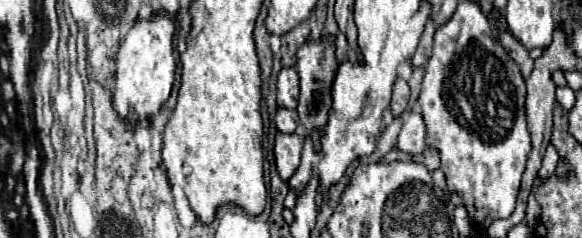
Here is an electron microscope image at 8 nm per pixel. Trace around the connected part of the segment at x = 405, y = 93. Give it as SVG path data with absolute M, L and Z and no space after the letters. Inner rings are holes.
M396 78L394 90L392 90L392 102L390 102L392 114L394 114L394 116L402 116L404 110L406 110L406 106L408 106L408 100L410 100L408 82L406 82L404 78Z

